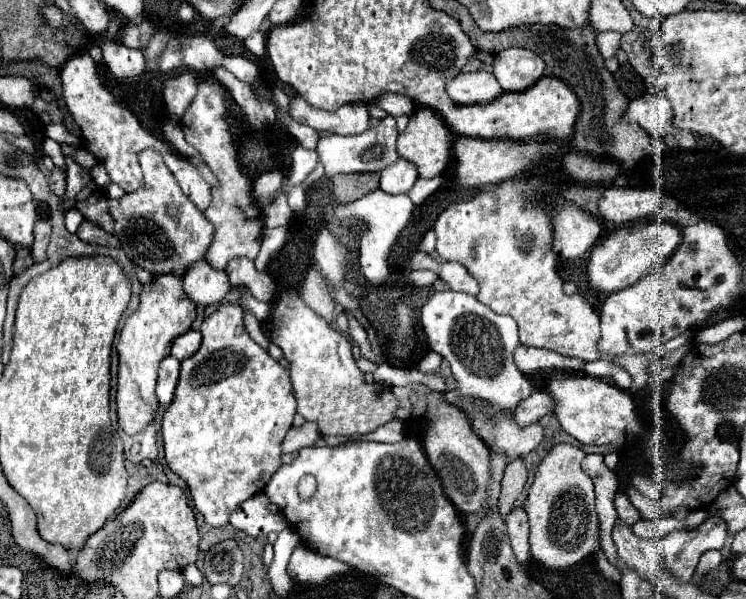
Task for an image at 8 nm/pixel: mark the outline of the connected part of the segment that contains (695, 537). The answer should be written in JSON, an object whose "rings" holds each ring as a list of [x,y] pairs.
{"rings":[[[711,513],[707,521],[693,533],[673,531],[665,535],[665,567],[681,581],[691,581],[699,555],[707,549],[721,549],[727,537],[727,523],[719,513]]]}

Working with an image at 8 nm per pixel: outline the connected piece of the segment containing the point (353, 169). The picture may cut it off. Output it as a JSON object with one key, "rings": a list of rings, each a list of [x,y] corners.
{"rings":[[[387,115],[377,125],[369,127],[365,133],[347,135],[347,137],[327,135],[319,140],[316,150],[327,177],[333,177],[337,173],[361,173],[361,171],[379,173],[381,169],[385,169],[397,161],[397,145],[395,145],[397,135],[399,135],[399,131],[395,127],[395,119],[391,115]]]}

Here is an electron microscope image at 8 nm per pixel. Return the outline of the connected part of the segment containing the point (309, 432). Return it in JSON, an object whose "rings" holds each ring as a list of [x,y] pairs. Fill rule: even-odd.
{"rings":[[[303,423],[301,427],[291,427],[281,443],[281,451],[283,453],[297,453],[303,447],[315,445],[315,441],[319,439],[317,433],[317,425],[313,423]]]}

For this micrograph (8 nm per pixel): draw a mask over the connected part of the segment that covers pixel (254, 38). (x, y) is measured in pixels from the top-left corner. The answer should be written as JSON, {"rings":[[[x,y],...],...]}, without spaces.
{"rings":[[[263,31],[251,33],[249,39],[247,39],[247,49],[249,49],[255,57],[263,57],[263,55],[265,55],[265,33],[263,33]]]}

